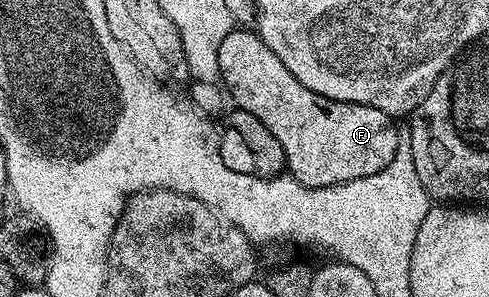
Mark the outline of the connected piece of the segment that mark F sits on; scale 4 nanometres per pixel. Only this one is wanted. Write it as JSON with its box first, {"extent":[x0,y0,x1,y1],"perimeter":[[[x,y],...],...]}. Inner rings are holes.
{"extent":[218,27,399,187],"perimeter":[[[235,27],[220,43],[218,76],[226,84],[233,104],[248,111],[280,139],[286,168],[308,187],[332,187],[352,179],[376,175],[399,156],[395,118],[376,107],[348,103],[308,91],[258,36],[246,27]]]}

